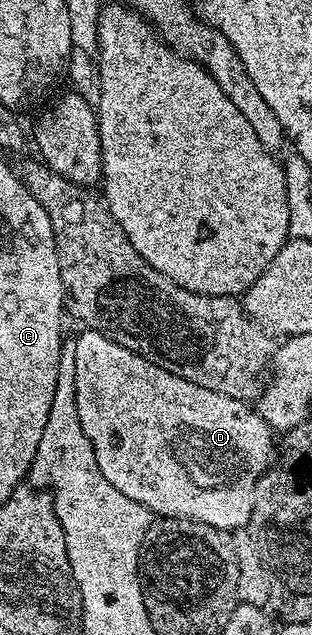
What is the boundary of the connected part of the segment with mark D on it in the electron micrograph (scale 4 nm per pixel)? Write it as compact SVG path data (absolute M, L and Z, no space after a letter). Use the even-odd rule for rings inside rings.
M84 329L75 343L75 399L77 400L77 416L85 436L91 441L97 464L101 474L117 492L125 492L129 500L137 500L137 504L147 507L152 515L165 518L192 518L198 522L209 524L213 528L239 532L251 521L253 512L253 491L257 488L260 476L272 465L277 454L277 438L266 422L248 403L237 400L233 396L225 396L221 392L213 392L209 388L201 388L197 384L189 384L189 380L181 380L181 376L173 376L173 372L165 372L165 368L157 368L140 354L134 354L129 348L109 340L101 332Z

